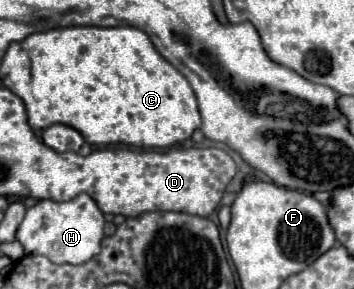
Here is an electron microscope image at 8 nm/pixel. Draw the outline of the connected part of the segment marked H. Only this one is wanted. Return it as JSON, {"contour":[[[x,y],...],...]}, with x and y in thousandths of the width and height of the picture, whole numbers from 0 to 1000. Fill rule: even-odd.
{"contour":[[[223,671],[189,699],[110,692],[71,734],[71,754],[48,796],[48,830],[59,837],[71,879],[116,879],[155,913],[234,913],[280,879],[291,782],[291,734],[251,671]]]}

